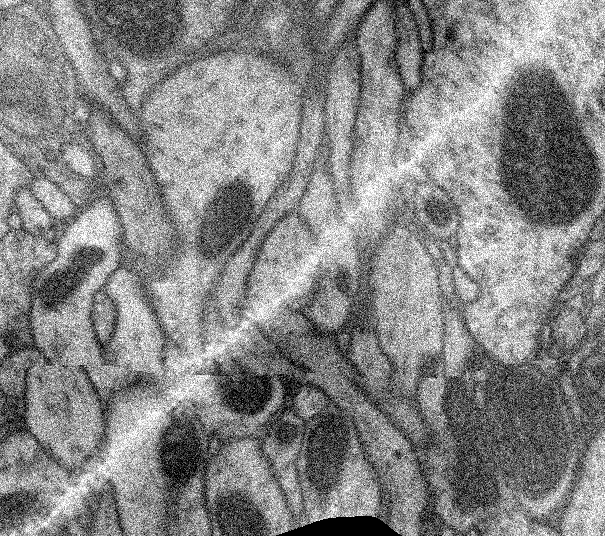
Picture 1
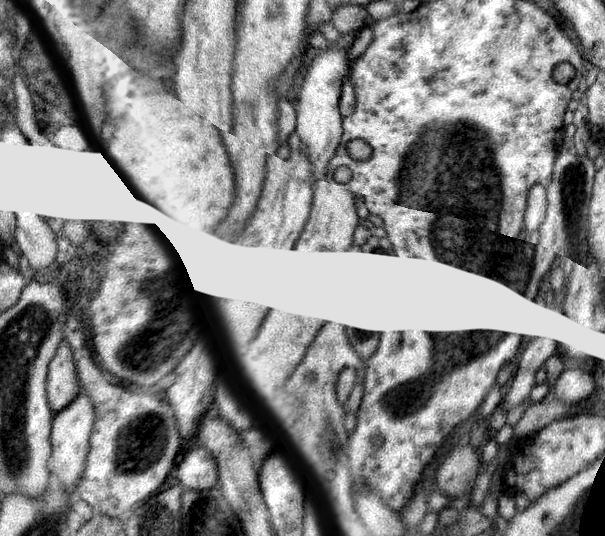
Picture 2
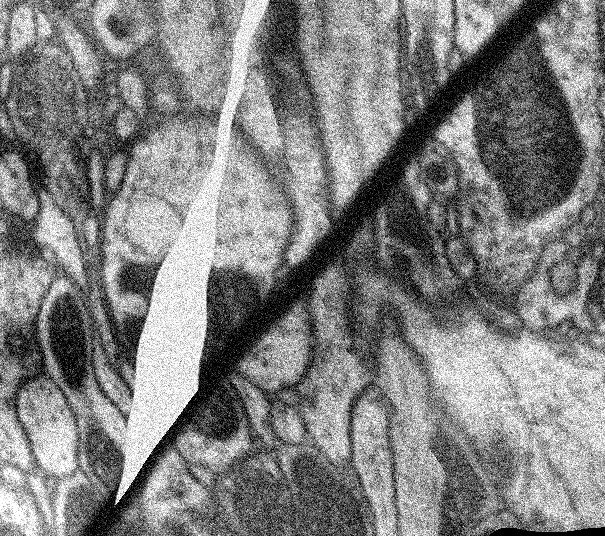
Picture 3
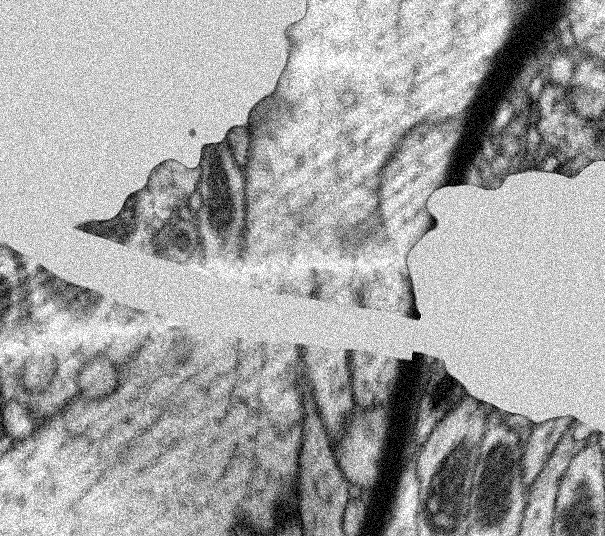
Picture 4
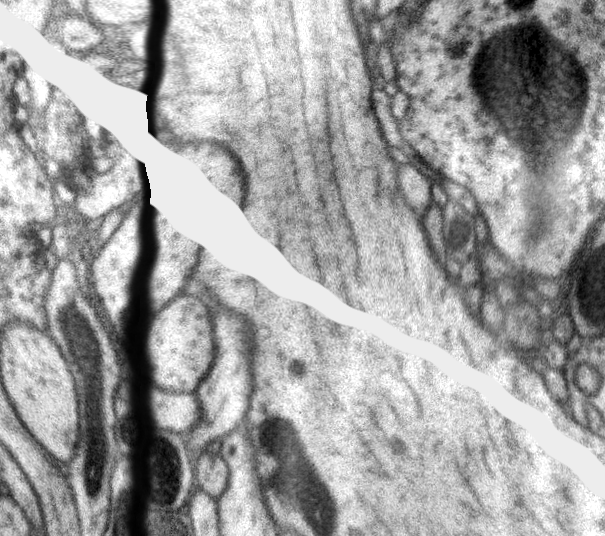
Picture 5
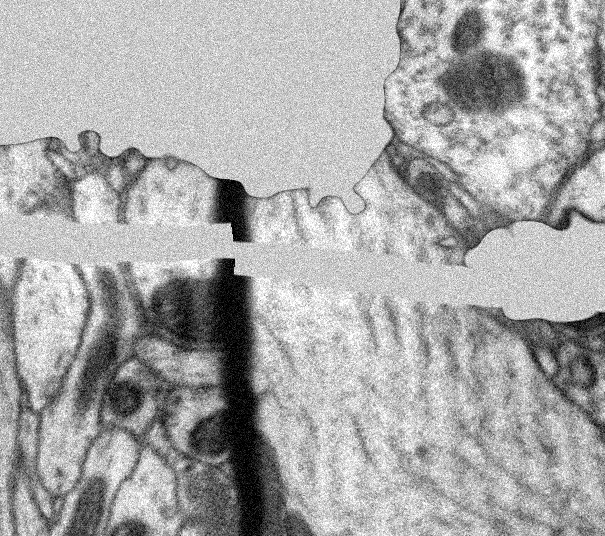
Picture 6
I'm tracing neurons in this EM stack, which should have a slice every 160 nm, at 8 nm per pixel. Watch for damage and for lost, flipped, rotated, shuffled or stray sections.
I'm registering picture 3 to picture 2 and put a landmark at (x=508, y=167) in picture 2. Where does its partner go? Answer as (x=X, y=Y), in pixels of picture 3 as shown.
(x=561, y=75)

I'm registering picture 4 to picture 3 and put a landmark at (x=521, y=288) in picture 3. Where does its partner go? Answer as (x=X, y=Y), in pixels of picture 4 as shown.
(x=79, y=402)

